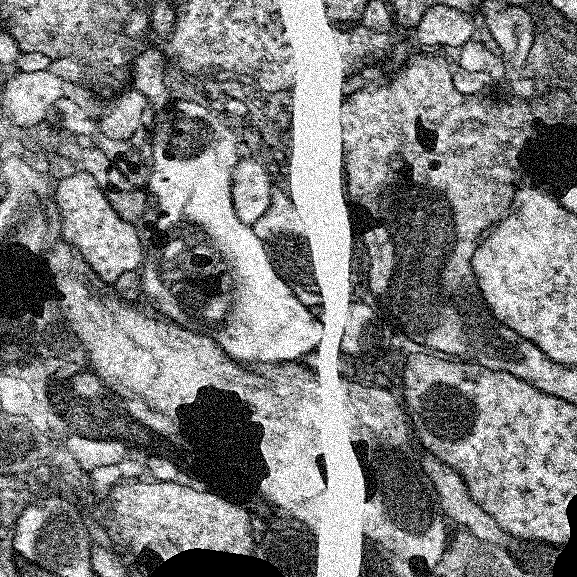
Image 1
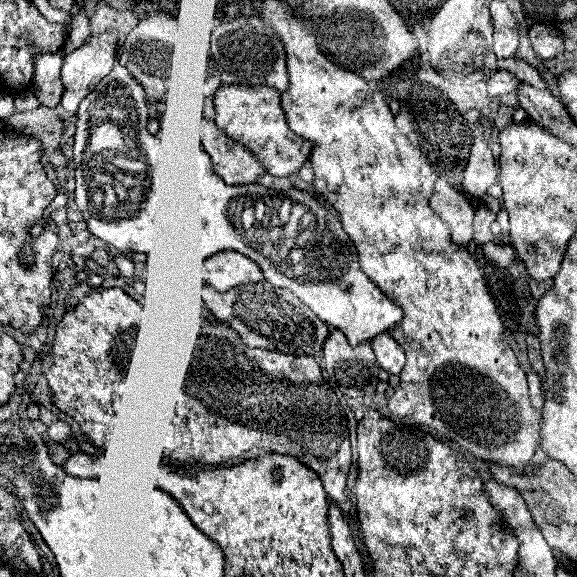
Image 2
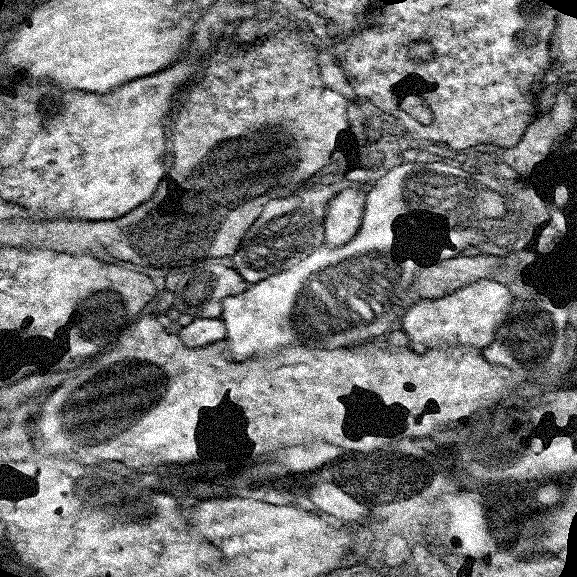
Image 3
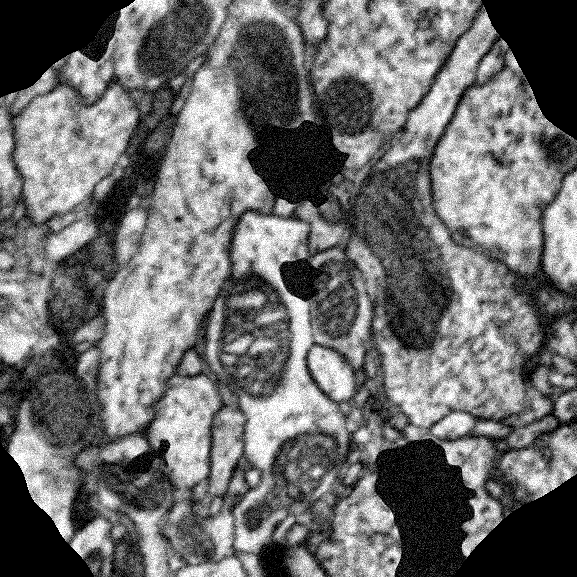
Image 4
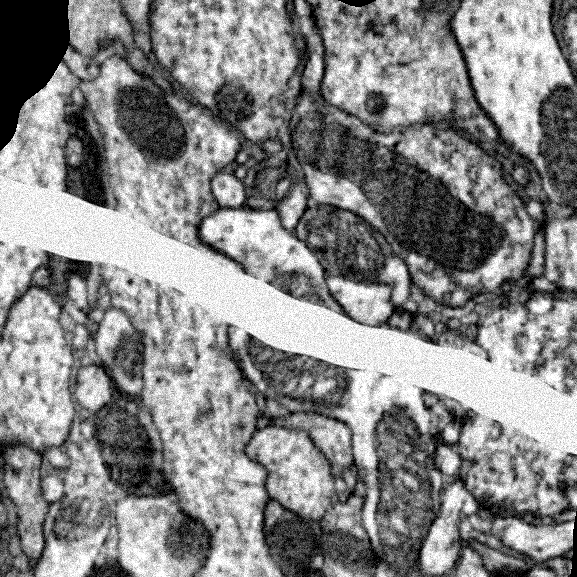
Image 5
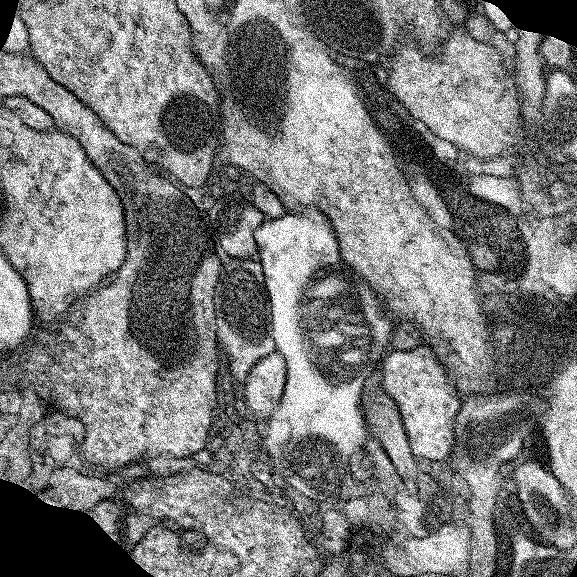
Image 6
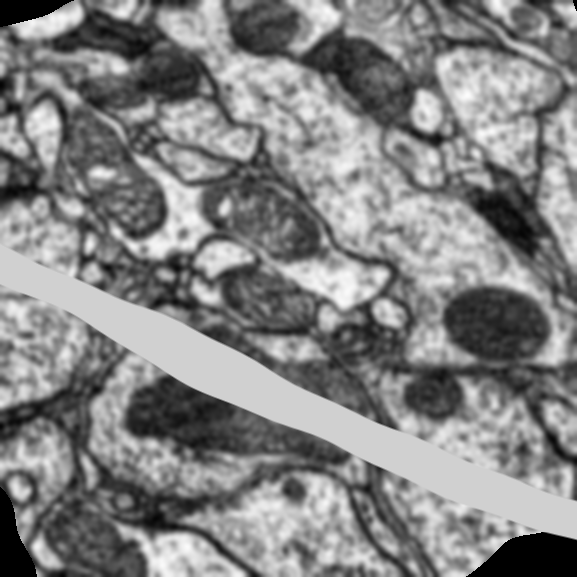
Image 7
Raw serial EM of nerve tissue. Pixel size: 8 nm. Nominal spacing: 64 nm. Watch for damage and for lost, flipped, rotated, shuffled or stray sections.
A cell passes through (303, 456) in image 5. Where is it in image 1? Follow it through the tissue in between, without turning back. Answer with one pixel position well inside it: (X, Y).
(112, 247)

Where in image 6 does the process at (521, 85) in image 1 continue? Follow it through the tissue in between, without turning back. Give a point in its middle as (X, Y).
(10, 402)

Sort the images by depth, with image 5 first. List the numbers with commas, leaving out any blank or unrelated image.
5, 7, 2, 3, 4, 6, 1

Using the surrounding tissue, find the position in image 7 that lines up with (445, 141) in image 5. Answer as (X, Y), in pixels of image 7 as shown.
(212, 484)

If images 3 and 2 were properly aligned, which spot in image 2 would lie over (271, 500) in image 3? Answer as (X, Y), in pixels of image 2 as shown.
(504, 219)

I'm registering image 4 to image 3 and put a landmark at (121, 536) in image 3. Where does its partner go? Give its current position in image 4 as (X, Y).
(142, 28)

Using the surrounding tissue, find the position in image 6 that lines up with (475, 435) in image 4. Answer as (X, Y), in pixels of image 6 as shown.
(141, 475)

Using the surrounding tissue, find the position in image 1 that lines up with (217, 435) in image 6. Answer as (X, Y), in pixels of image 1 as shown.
(284, 129)

